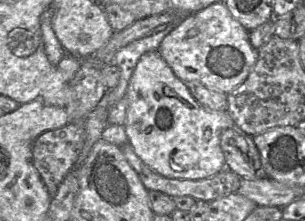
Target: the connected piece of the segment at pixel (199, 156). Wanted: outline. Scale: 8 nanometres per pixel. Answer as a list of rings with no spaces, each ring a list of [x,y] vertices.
[[[158,50],[141,56],[124,98],[128,142],[151,169],[167,178],[188,180],[212,177],[226,169],[220,136],[223,130],[236,127],[231,115],[198,103]]]

